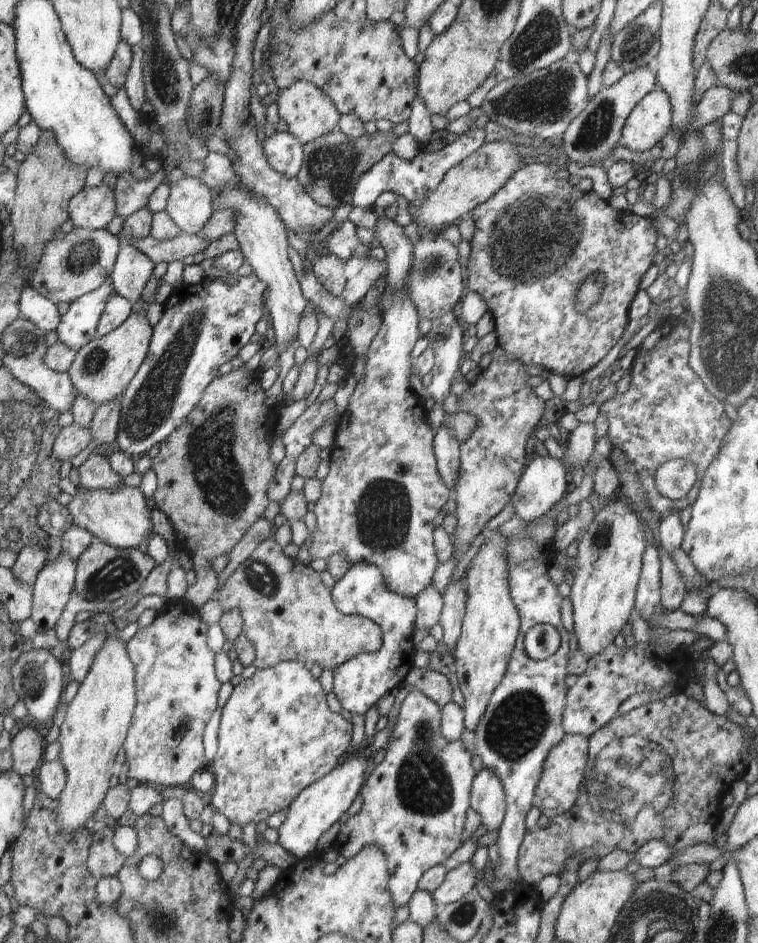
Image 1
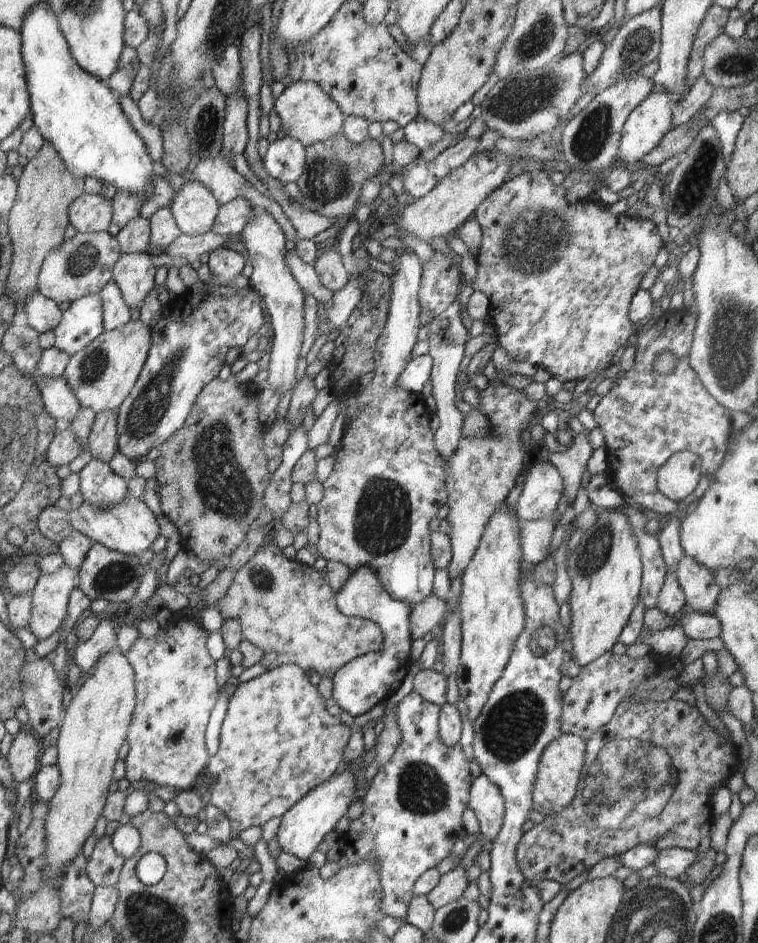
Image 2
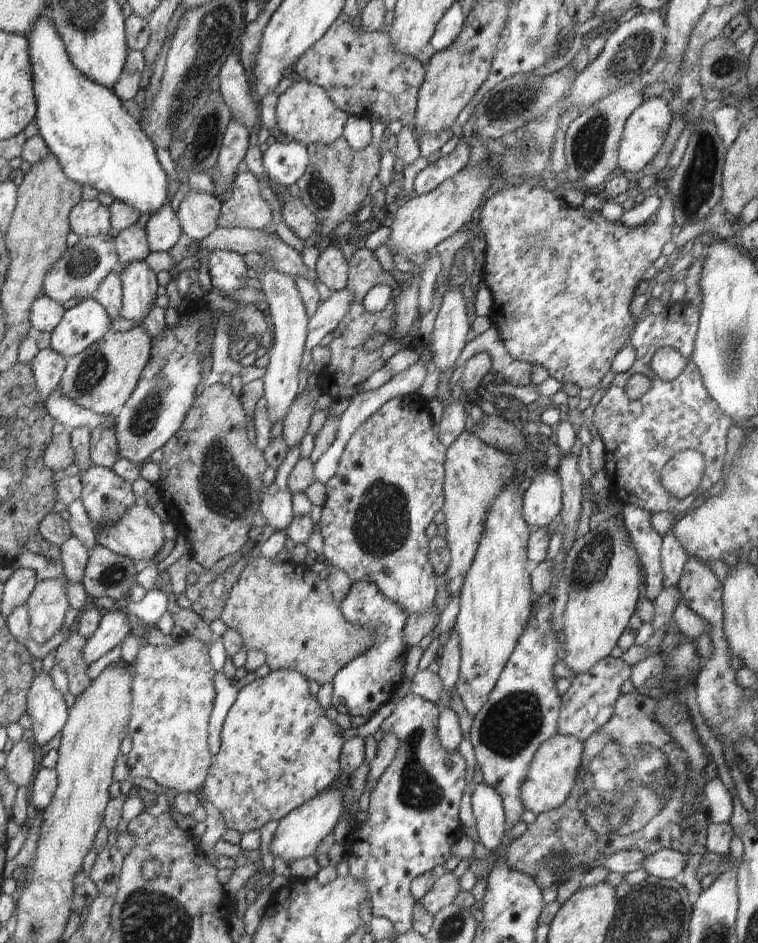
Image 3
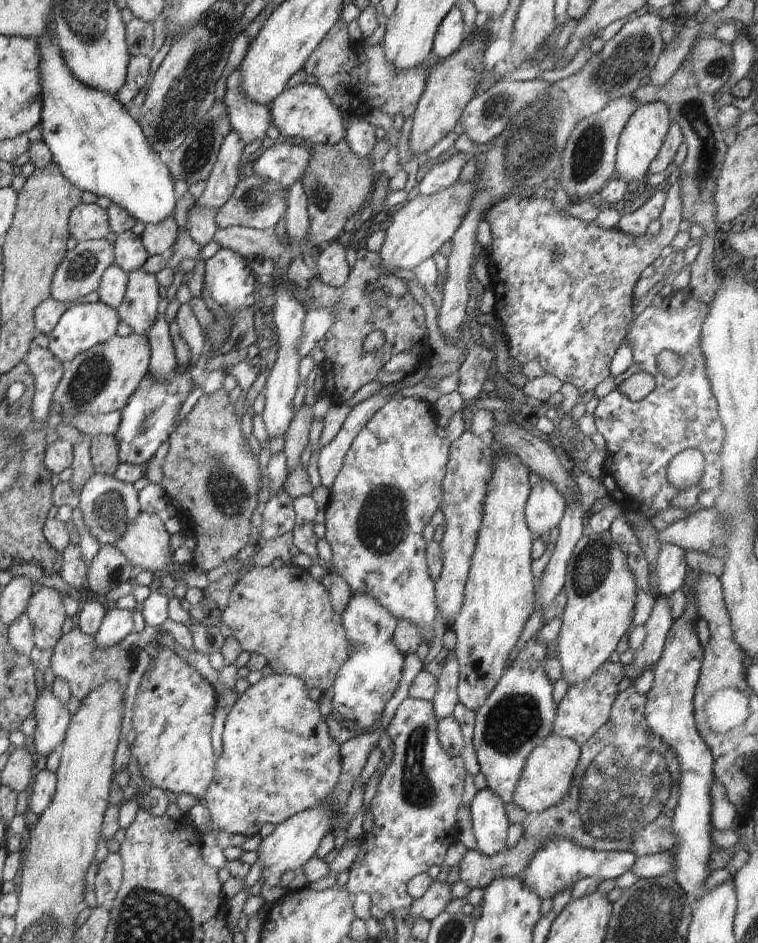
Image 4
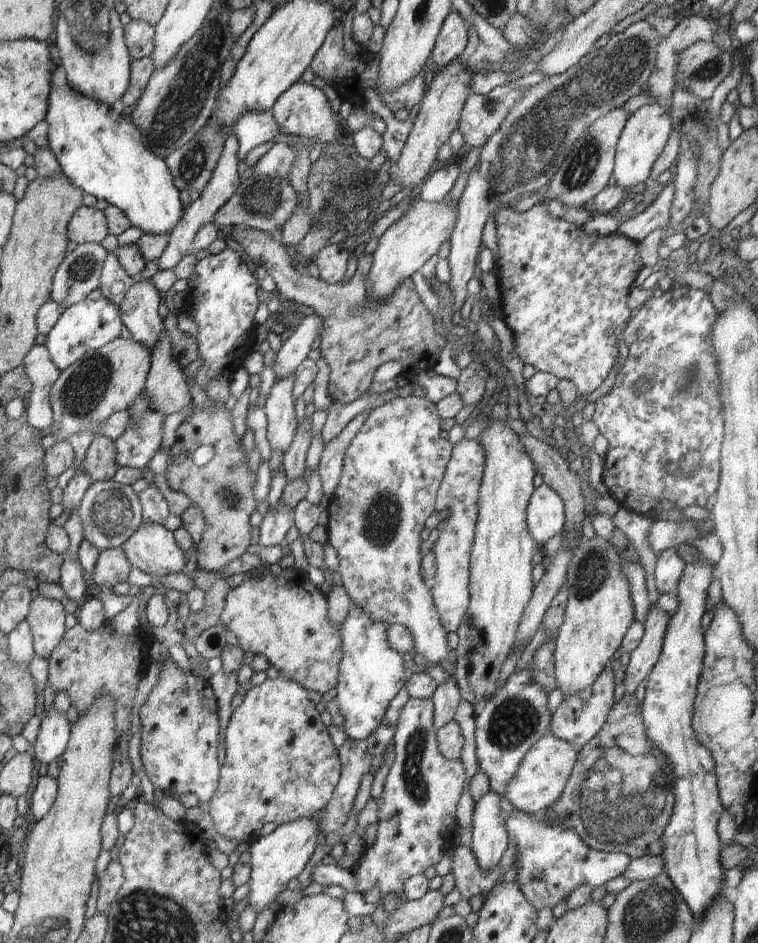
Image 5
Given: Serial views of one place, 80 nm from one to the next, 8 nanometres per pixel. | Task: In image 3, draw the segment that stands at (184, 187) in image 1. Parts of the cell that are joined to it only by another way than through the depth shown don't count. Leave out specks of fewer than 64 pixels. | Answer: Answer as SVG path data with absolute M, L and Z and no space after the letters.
M191 191L180 202L176 212L181 232L193 241L201 241L218 226L221 203L214 194Z

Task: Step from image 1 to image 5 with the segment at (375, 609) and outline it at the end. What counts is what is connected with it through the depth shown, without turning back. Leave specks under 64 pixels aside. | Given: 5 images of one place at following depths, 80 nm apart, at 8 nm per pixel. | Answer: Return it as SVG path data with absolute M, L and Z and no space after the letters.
M353 605L343 620L340 628L343 657L339 664L339 675L336 685L336 700L339 704L339 713L345 720L344 730L350 739L367 739L376 728L380 726L386 709L390 701L400 692L400 689L406 684L406 678L409 671L404 668L402 655L396 652L389 644L387 639L387 630L390 625L375 621L369 614L360 607Z

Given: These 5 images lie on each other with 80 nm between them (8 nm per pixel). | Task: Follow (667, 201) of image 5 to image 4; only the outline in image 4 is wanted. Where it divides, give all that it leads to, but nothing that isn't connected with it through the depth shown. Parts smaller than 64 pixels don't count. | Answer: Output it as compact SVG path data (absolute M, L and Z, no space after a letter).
M666 189L651 196L640 208L619 218L618 228L625 233L643 235L652 221L661 216L663 204L666 202Z

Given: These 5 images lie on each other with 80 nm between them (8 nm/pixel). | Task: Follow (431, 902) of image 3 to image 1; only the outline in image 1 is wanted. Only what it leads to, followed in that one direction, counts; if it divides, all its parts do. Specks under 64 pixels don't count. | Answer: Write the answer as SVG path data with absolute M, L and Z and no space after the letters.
M472 861L463 862L448 871L444 882L432 893L438 908L460 900L474 890L480 875Z

